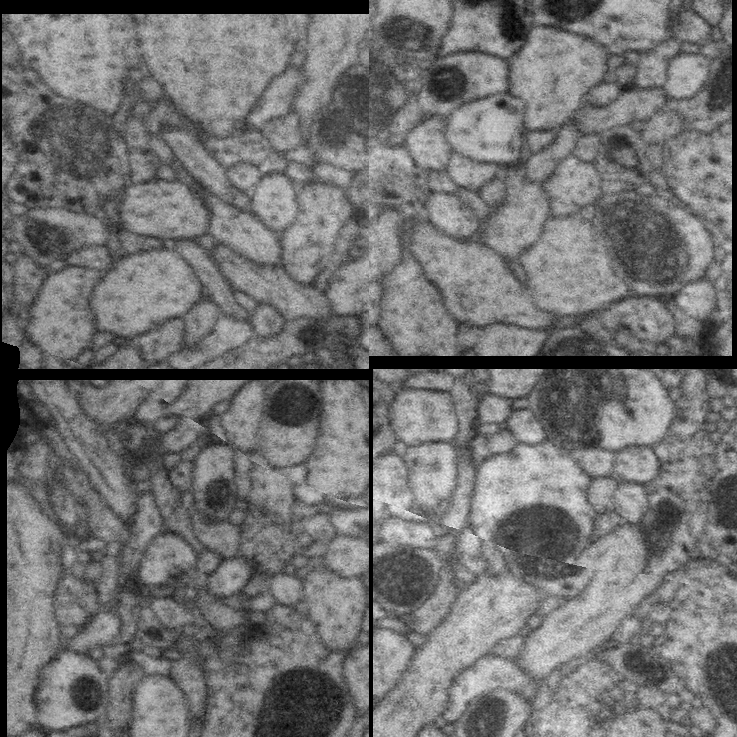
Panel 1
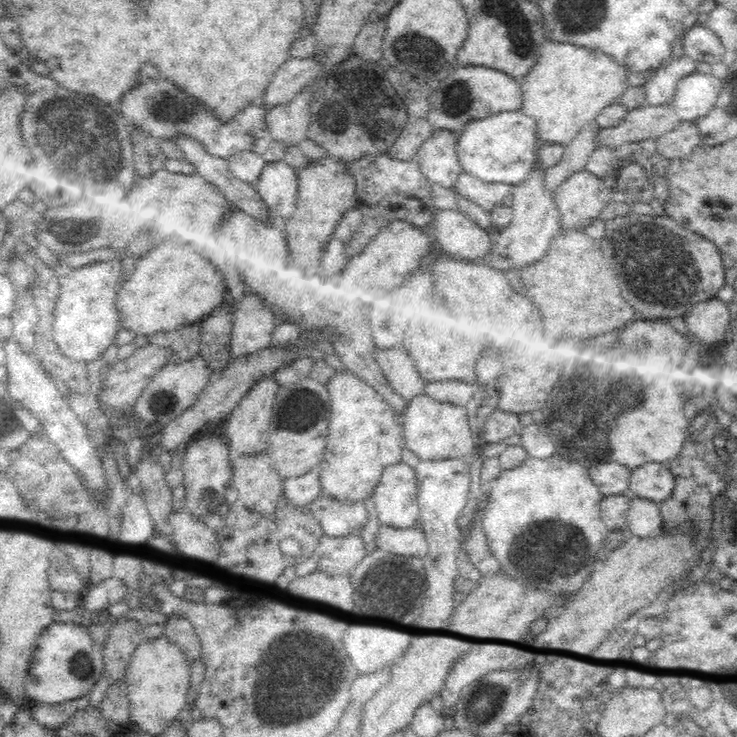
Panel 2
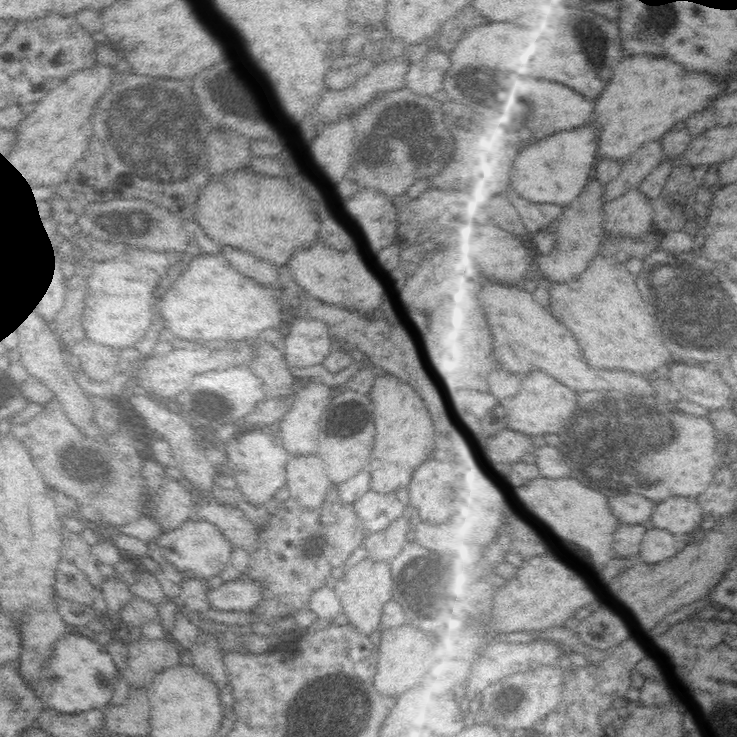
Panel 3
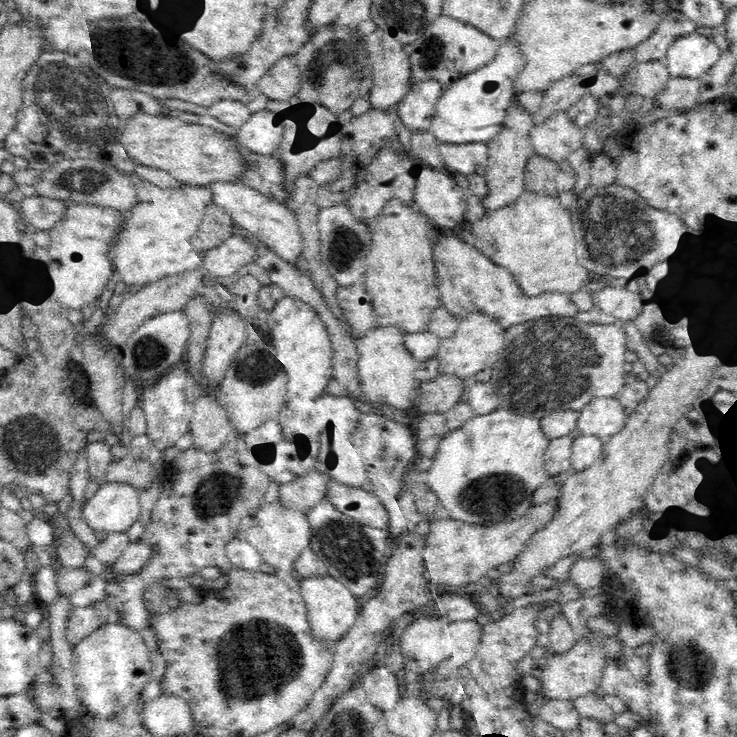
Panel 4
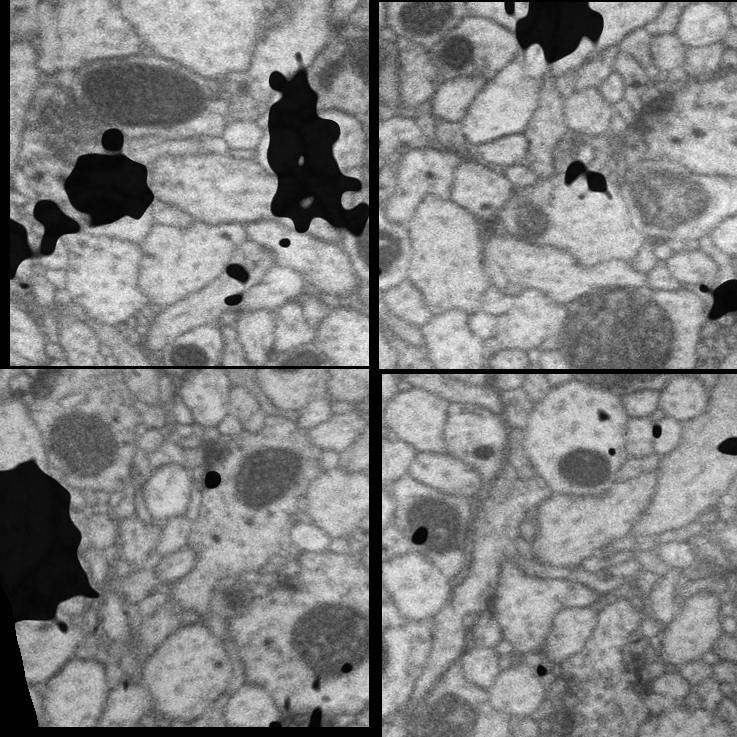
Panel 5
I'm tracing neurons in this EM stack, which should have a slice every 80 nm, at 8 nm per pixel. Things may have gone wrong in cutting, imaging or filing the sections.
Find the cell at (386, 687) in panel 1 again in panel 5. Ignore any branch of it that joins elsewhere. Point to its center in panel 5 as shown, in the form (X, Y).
(421, 590)

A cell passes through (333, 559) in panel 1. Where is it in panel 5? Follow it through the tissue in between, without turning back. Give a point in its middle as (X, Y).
(391, 462)

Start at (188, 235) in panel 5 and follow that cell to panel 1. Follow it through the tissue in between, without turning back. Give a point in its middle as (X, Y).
(141, 292)

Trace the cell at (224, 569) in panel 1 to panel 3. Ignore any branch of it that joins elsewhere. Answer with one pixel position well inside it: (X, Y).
(240, 595)

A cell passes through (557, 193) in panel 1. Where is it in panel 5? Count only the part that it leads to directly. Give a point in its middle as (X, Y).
(587, 112)

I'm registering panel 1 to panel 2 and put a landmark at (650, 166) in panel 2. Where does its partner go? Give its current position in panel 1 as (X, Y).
(643, 146)

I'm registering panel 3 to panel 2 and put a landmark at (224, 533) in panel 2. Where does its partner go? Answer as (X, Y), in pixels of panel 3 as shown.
(274, 533)

